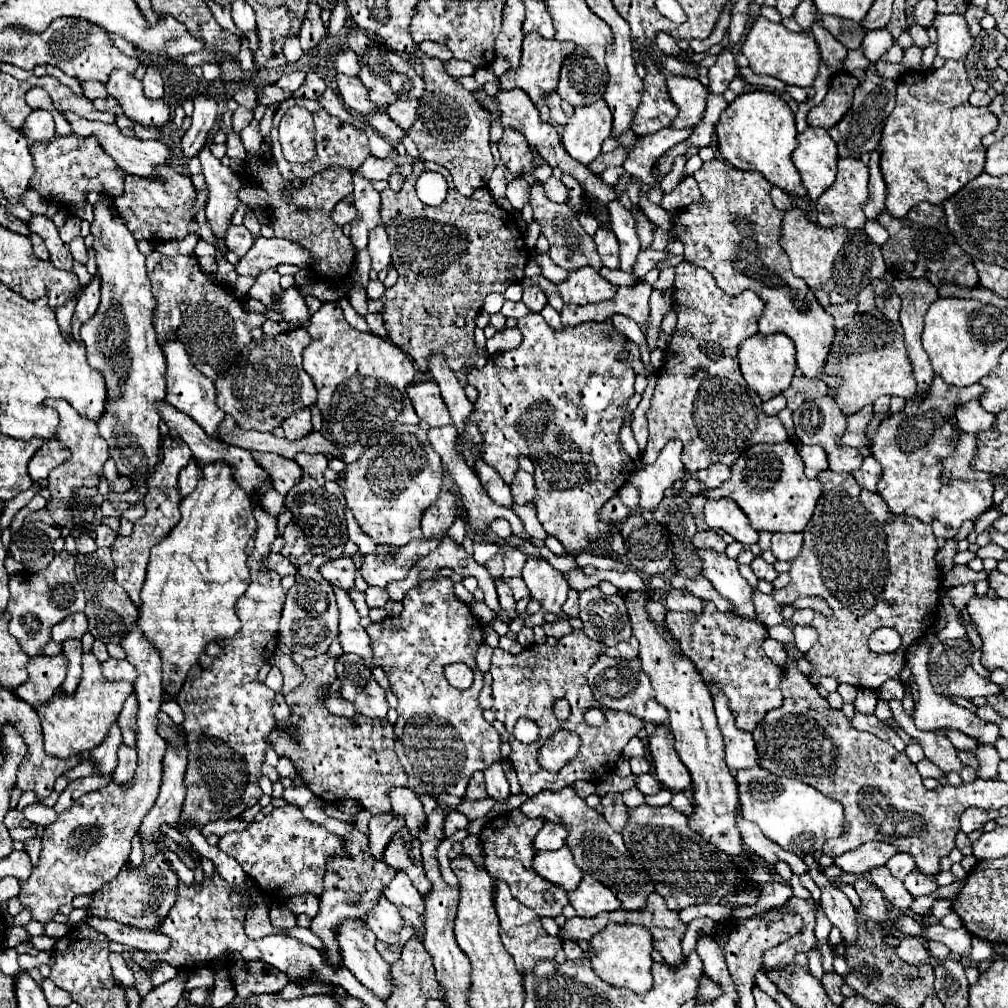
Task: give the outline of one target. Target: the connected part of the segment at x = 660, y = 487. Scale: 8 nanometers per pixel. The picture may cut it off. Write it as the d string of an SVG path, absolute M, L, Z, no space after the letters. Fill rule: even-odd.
M670 440L658 454L658 460L646 470L636 470L630 476L630 484L640 488L640 508L654 510L664 492L676 482L686 478L686 468L680 460L682 444L680 440Z

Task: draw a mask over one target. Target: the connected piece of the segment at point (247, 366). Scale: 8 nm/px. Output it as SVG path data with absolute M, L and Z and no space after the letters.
M292 328L276 336L252 340L248 348L240 352L240 360L236 360L236 364L232 364L232 368L228 368L228 372L214 382L218 392L216 404L220 410L230 414L244 430L272 432L296 408L316 404L318 392L302 368L302 352L308 344L310 336L306 328Z

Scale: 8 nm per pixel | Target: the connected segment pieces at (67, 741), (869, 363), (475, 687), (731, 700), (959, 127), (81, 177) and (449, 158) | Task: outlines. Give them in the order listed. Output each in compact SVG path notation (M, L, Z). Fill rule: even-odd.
M86 652L82 656L82 664L84 672L74 694L66 696L58 690L54 692L52 700L42 704L40 708L34 708L34 712L40 716L46 752L56 758L70 758L74 754L84 754L96 748L106 738L110 726L116 722L124 700L134 692L134 686L130 682L106 680L102 676L100 662L92 652Z
M882 312L856 314L846 328L840 328L834 336L828 352L826 372L840 376L842 384L834 394L836 404L846 416L856 414L866 404L872 404L880 396L900 396L912 400L916 396L916 380L912 376L912 364L904 348L904 336L898 322L888 320Z
M436 574L430 580L424 580L418 588L408 592L408 596L402 600L404 610L396 618L384 618L380 622L372 622L366 626L368 636L372 638L374 648L374 662L380 666L388 680L390 688L398 698L398 722L394 726L396 730L396 754L400 758L400 764L406 770L408 776L408 788L414 794L422 794L422 778L456 778L454 784L446 784L444 790L454 796L464 796L470 776L476 770L488 768L488 764L494 764L500 760L500 736L494 730L490 722L484 720L482 708L478 706L478 694L484 686L482 672L476 666L476 652L478 646L484 642L482 622L472 616L470 608L454 596L454 582L446 576ZM452 662L464 662L474 672L474 684L468 690L456 690L448 684L444 678L444 666ZM416 760L438 760L430 764L420 764L416 772Z
M704 600L700 614L694 612L666 612L670 632L680 640L682 652L696 664L704 682L716 684L728 698L728 706L736 716L740 730L754 732L768 710L778 708L784 700L780 682L784 668L766 658L762 642L768 638L768 628L758 620L744 620L734 612L718 612L718 608Z
M946 60L944 68L940 70L906 72L906 76L900 78L896 90L896 108L888 116L880 140L880 170L888 188L886 210L892 216L906 216L908 210L918 202L932 202L940 206L964 184L984 172L986 148L982 146L982 136L992 132L998 126L998 120L988 108L970 106L970 94L972 86L968 82L964 62L956 60Z
M74 134L64 138L54 136L48 142L34 142L30 152L36 166L36 176L30 180L30 186L50 204L70 206L82 202L90 190L106 190L110 196L120 196L120 192L124 192L126 172L112 162L94 138L78 138Z
M416 52L416 56L422 60L426 90L418 100L416 122L408 130L408 136L418 146L422 160L438 162L448 168L458 192L472 196L474 190L488 184L496 168L494 156L490 152L490 114L456 78L448 76L440 60L428 58L424 52Z

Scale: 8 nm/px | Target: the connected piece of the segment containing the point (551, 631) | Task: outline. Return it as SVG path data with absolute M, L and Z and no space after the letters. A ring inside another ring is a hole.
M558 618L558 620L554 620L552 624L546 622L546 624L544 624L544 630L546 630L546 636L554 636L554 638L558 638L558 640L560 640L562 636L566 636L566 634L572 632L572 628L570 628L570 624L568 624L566 618Z

